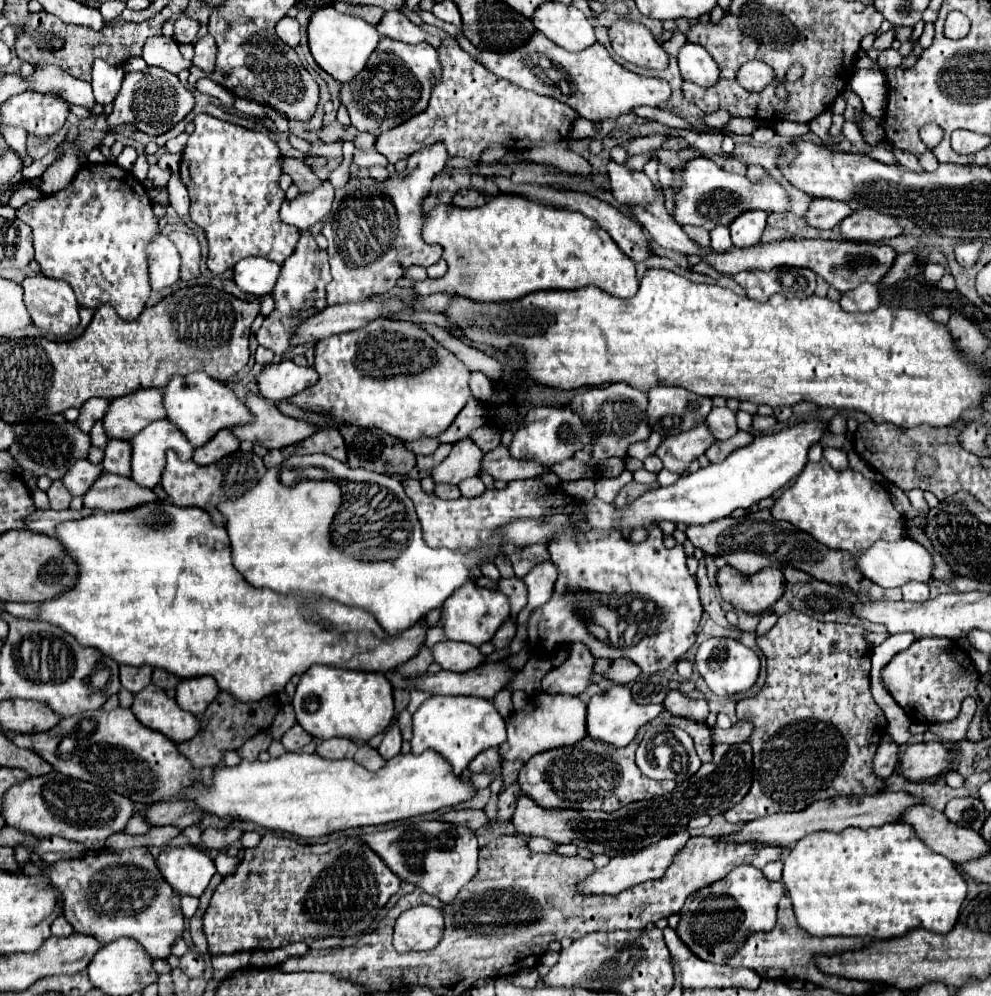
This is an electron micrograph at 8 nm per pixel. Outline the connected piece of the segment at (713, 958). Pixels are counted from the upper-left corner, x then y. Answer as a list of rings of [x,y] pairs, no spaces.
[[[739,866],[723,880],[695,892],[687,898],[681,920],[677,926],[679,938],[691,948],[693,954],[707,962],[725,964],[735,952],[735,946],[757,930],[771,930],[777,920],[777,904],[785,890],[781,882],[769,882],[761,870],[753,866]]]

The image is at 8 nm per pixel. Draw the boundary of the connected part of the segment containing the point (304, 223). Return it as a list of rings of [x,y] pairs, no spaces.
[[[325,180],[311,192],[301,192],[293,200],[281,204],[281,220],[295,226],[297,230],[309,230],[315,222],[321,222],[333,204],[333,186]]]

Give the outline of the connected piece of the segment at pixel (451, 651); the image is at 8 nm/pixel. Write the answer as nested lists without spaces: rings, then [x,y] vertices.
[[[451,640],[441,642],[431,652],[433,652],[435,662],[443,670],[451,670],[451,672],[459,672],[459,674],[469,672],[485,662],[485,656],[479,652],[479,648],[465,644],[465,642],[451,642]]]

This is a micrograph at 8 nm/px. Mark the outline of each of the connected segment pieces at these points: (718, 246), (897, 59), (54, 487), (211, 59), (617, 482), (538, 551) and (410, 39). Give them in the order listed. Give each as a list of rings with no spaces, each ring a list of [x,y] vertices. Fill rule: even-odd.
[[[717,226],[715,230],[711,230],[711,250],[723,254],[723,252],[727,252],[731,248],[735,248],[735,246],[731,242],[727,226]]]
[[[893,48],[883,50],[883,52],[879,54],[879,58],[877,58],[877,64],[879,64],[879,66],[899,66],[901,62],[903,62],[901,54],[899,54],[897,50],[893,50]]]
[[[57,480],[49,486],[47,496],[49,496],[49,500],[51,500],[51,508],[55,508],[55,510],[65,510],[65,508],[69,508],[69,504],[71,504],[71,500],[73,500],[73,496],[69,494],[69,490],[67,490],[61,482],[57,482]]]
[[[207,34],[203,38],[199,38],[195,42],[195,56],[193,56],[193,64],[197,68],[201,68],[203,72],[213,72],[213,66],[215,66],[215,54],[217,54],[217,46],[215,46],[215,40]]]
[[[623,470],[617,478],[599,478],[599,480],[595,482],[595,496],[599,496],[599,498],[605,500],[605,502],[613,502],[615,496],[619,494],[619,490],[621,490],[627,482],[631,482],[631,480],[633,480],[633,476],[631,476],[629,470]]]
[[[508,543],[505,553],[515,568],[517,578],[525,578],[531,568],[535,568],[539,562],[549,558],[547,544],[534,544],[527,546],[527,548],[517,548],[513,543]]]
[[[387,12],[383,16],[383,22],[379,22],[377,32],[387,38],[401,40],[405,44],[419,44],[419,42],[429,42],[431,46],[439,48],[439,36],[427,34],[423,28],[413,24],[403,12]]]

